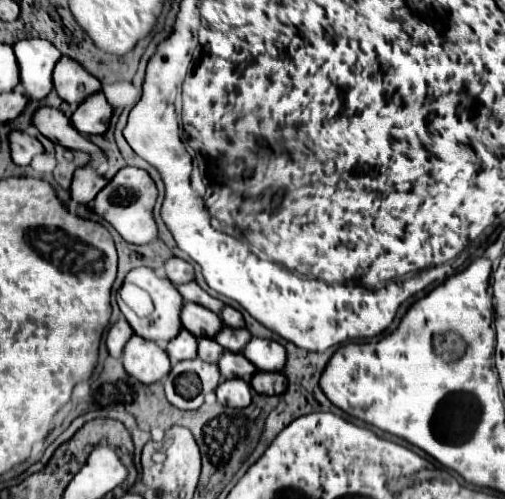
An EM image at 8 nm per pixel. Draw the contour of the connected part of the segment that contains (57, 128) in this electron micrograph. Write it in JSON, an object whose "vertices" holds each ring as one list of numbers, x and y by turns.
{"vertices":[[41,108,35,112,33,122,39,128,39,132,43,136,47,136,51,142,57,142,69,150,85,152,89,156,105,158,105,152,99,146,95,146,87,136,77,132,73,128,71,120,63,112,59,112,55,108]]}

